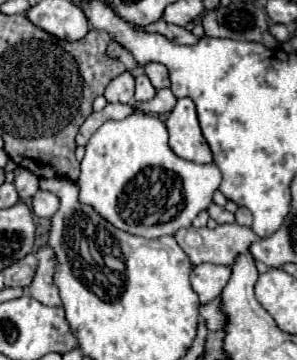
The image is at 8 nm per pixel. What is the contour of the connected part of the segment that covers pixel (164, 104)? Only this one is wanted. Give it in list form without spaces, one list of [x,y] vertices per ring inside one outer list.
[[[159,89],[153,101],[135,103],[135,107],[137,107],[137,109],[143,109],[145,113],[155,113],[155,115],[159,115],[159,113],[171,113],[173,107],[175,107],[175,103],[177,103],[177,99],[175,99],[175,95],[173,95],[169,89]]]

